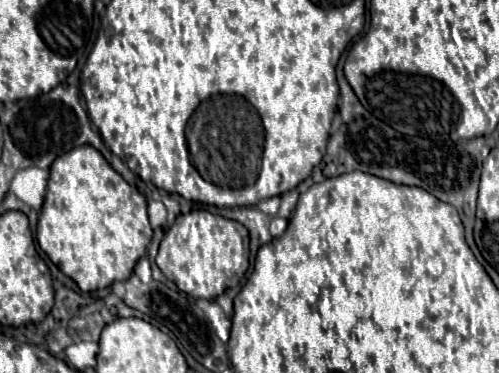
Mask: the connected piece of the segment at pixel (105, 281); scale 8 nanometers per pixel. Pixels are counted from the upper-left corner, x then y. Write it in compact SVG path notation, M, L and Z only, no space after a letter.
M75 147L55 159L49 167L49 185L45 203L37 223L37 241L47 257L69 275L81 291L97 291L109 287L113 281L123 281L133 273L135 263L147 253L151 241L151 225L147 219L147 205L143 195L137 193L109 163L95 151L95 147Z

